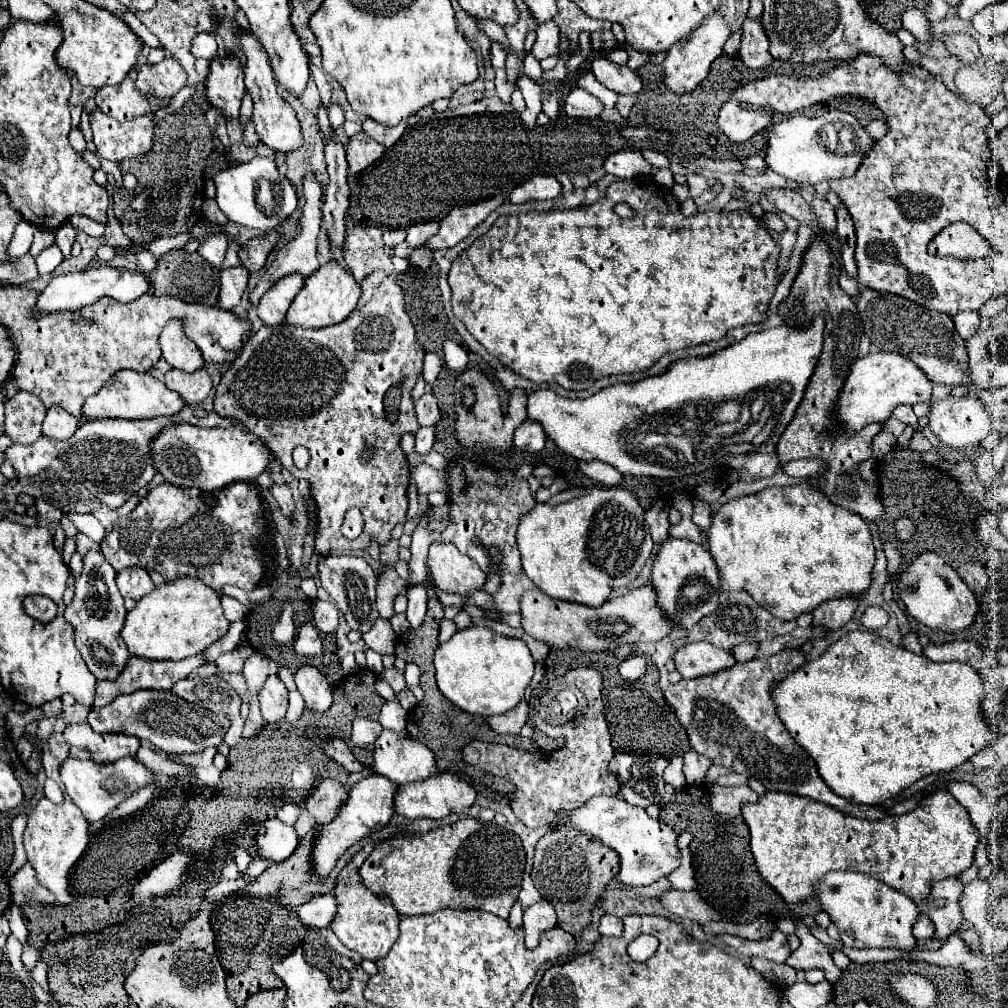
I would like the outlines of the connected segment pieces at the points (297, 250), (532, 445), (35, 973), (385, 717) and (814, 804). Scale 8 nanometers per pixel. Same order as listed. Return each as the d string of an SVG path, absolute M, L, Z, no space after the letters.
M305 179L305 199L307 199L307 203L305 203L305 207L303 207L303 217L301 217L301 223L299 223L299 235L293 239L293 241L289 241L283 249L279 249L277 251L277 255L275 255L275 261L271 263L271 267L263 273L263 277L257 281L257 285L255 285L255 289L249 293L249 301L251 301L251 305L257 305L259 303L259 299L261 299L261 295L265 293L265 291L269 291L281 277L285 277L285 275L293 275L293 273L301 273L303 277L309 277L313 271L317 271L319 269L319 259L317 259L317 233L319 233L319 227L321 227L321 217L319 217L319 199L321 199L321 187L319 187L319 183L315 183L315 179Z
M525 419L521 423L521 427L517 427L515 435L513 435L513 443L515 447L529 451L529 453L539 453L545 447L545 431L541 427L541 423L533 421L533 419Z
M39 961L37 967L29 971L29 975L31 975L31 977L33 977L45 991L49 991L49 987L47 987L47 965L45 965L43 961Z
M385 701L383 709L381 709L379 723L385 729L397 727L397 731L401 731L401 729L405 729L405 717L407 717L407 711L401 707L399 701Z
M773 791L761 795L757 803L745 803L741 815L751 831L751 851L761 877L787 903L811 897L813 883L835 869L867 873L921 901L935 881L969 869L977 845L977 829L969 813L949 791L929 795L905 815L877 821L845 815L809 797Z

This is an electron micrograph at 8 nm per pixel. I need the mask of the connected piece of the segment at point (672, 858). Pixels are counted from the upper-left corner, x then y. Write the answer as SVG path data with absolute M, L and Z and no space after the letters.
M599 795L599 797L593 797L589 799L589 803L585 803L583 807L575 809L569 817L565 817L563 823L559 825L565 825L565 827L573 827L573 829L581 829L593 837L597 837L601 843L605 843L607 847L615 849L619 853L619 859L621 859L621 871L619 871L619 879L621 883L625 885L631 885L631 887L645 887L645 885L653 885L655 881L659 881L661 877L667 877L671 871L675 871L679 865L681 865L681 853L679 853L679 847L677 847L677 833L673 831L673 827L661 823L659 819L653 819L647 815L645 809L639 809L639 807L633 807L629 805L625 799L621 797L605 797L605 795Z

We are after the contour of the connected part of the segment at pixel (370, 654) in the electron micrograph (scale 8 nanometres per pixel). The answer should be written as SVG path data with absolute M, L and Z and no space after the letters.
M363 649L365 651L365 659L367 659L367 669L373 669L377 675L383 671L383 663L381 663L381 655L375 653L373 649Z

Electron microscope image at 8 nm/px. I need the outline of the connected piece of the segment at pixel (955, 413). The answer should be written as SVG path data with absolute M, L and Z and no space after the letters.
M945 397L931 405L929 429L935 437L953 449L979 445L991 431L991 419L977 399Z

